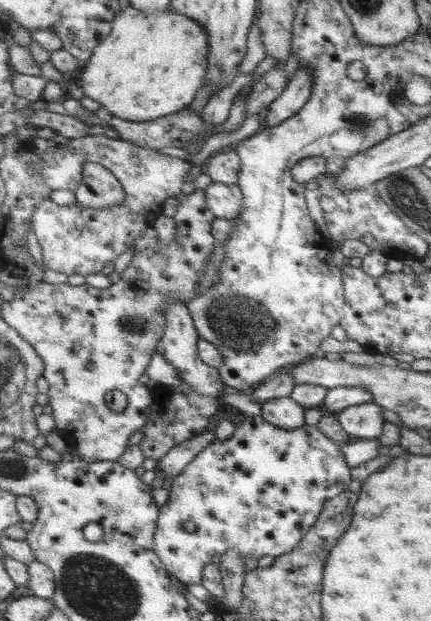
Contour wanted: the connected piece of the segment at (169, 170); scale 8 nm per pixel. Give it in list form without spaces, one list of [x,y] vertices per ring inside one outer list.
[[[94,134],[93,136],[80,137],[80,138],[70,138],[69,142],[65,144],[65,146],[59,146],[56,148],[55,146],[49,145],[48,148],[45,149],[45,157],[43,159],[42,165],[42,177],[46,179],[47,185],[51,187],[51,189],[68,189],[71,192],[74,192],[78,189],[78,185],[82,183],[84,180],[84,165],[87,162],[93,162],[98,164],[103,164],[105,169],[109,169],[113,175],[119,181],[121,181],[121,185],[123,185],[123,189],[125,189],[125,200],[121,202],[121,204],[109,206],[107,208],[91,208],[82,206],[79,203],[75,203],[73,205],[57,205],[55,201],[52,201],[50,198],[43,198],[37,206],[35,206],[35,215],[33,216],[33,220],[31,220],[31,225],[34,226],[34,233],[36,238],[38,239],[39,245],[42,249],[43,255],[43,263],[46,269],[53,270],[57,273],[67,275],[89,275],[91,273],[100,273],[101,269],[105,267],[105,265],[109,265],[109,263],[113,263],[121,253],[125,253],[125,251],[129,251],[131,247],[135,247],[135,243],[145,235],[145,231],[149,229],[149,227],[153,227],[154,221],[157,219],[157,216],[163,213],[163,203],[169,199],[169,197],[173,197],[176,195],[181,197],[181,187],[183,187],[183,183],[185,181],[191,179],[190,169],[191,165],[188,159],[180,159],[178,157],[171,157],[171,155],[166,155],[165,153],[160,153],[157,150],[144,148],[138,145],[131,143],[130,141],[121,140],[121,138],[113,139],[105,136],[105,134]]]

